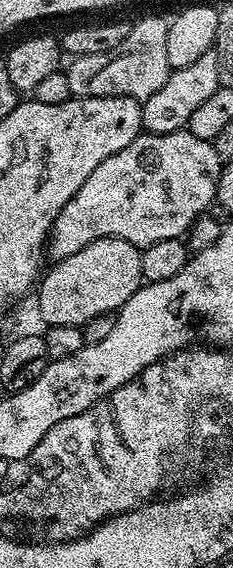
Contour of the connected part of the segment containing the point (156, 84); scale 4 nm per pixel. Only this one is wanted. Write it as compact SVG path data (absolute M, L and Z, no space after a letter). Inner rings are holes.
M164 16L150 17L146 29L138 25L134 38L123 40L110 53L93 53L74 57L70 66L65 66L71 97L134 97L143 102L156 95L172 72L168 63L168 21ZM114 57L114 61L113 58Z

